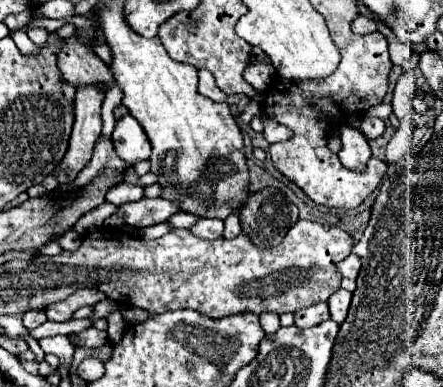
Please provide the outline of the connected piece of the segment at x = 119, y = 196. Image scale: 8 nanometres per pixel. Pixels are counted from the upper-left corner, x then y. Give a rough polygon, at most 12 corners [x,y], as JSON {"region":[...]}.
{"region":[[118,183],[106,193],[114,205],[132,203],[144,197],[144,187]]}

